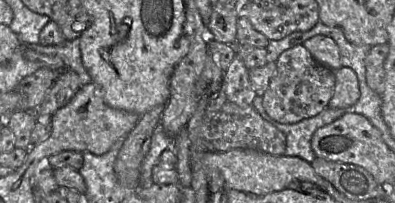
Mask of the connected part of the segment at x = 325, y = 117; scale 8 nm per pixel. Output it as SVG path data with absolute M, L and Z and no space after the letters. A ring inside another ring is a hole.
M255 96L251 104L262 118L286 135L286 149L284 154L291 157L300 157L312 163L317 157L311 146L314 132L332 123L345 113L354 112L354 107L333 109L326 107L319 114L303 119L294 124L283 124L272 119L263 108L263 99Z

